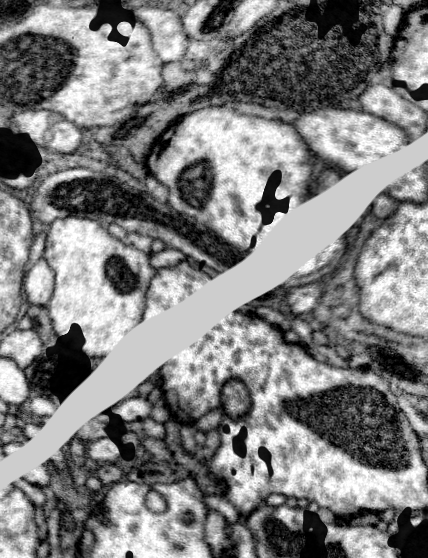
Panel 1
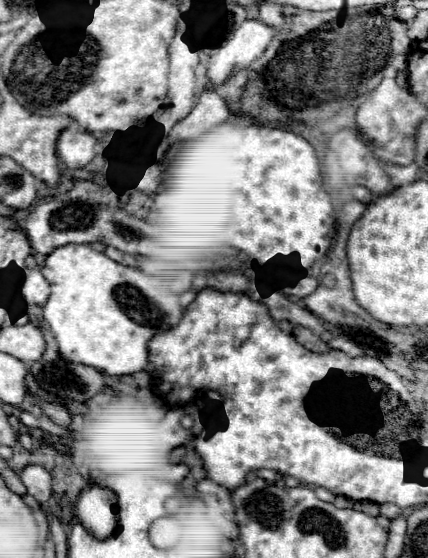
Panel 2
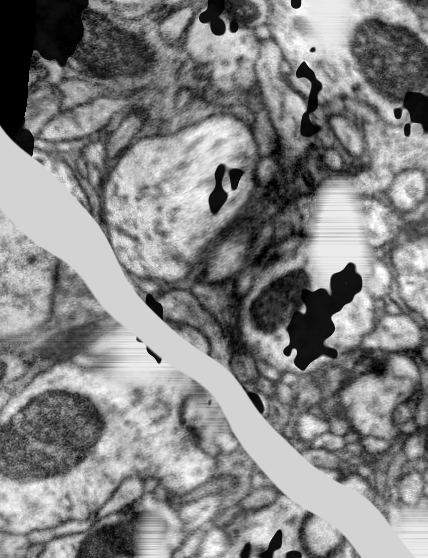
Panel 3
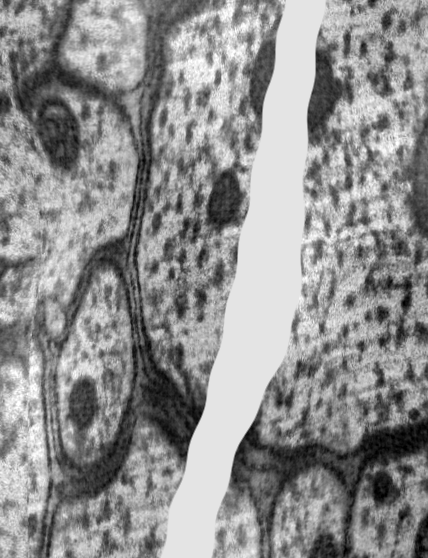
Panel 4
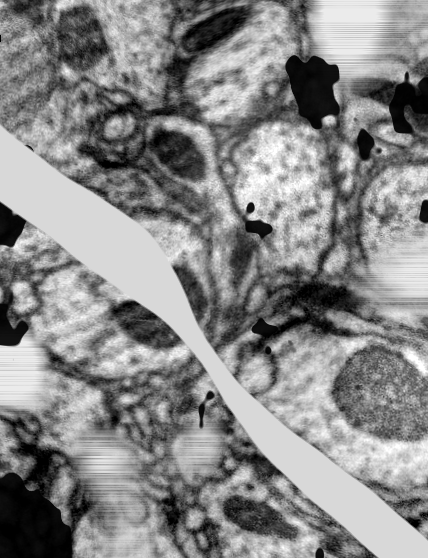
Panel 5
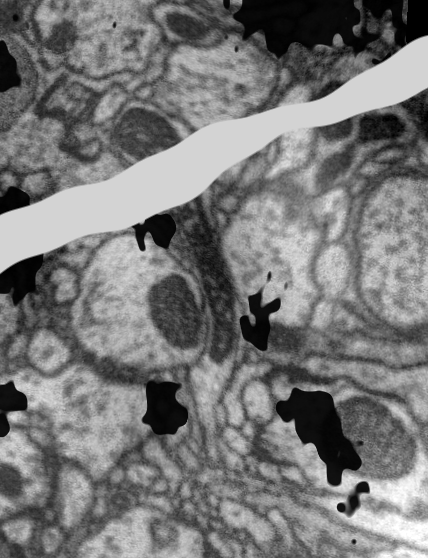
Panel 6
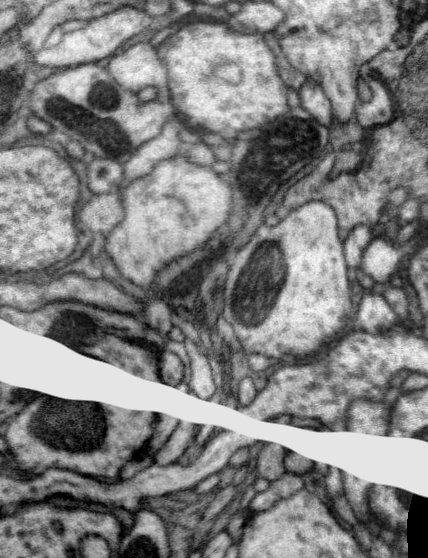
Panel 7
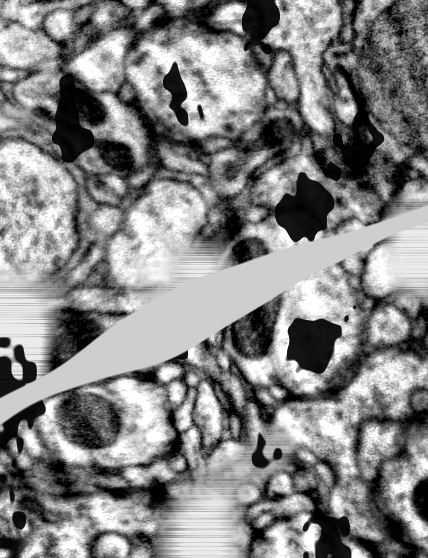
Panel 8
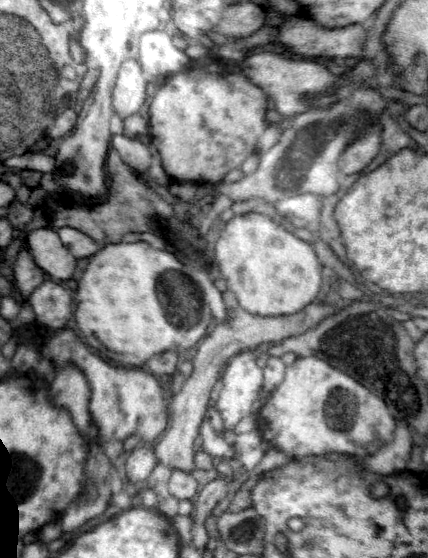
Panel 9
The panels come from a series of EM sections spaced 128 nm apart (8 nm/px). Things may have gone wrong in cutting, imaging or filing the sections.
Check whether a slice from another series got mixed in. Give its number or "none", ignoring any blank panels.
4

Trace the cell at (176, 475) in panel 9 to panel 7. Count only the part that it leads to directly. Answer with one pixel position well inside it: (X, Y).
(225, 496)

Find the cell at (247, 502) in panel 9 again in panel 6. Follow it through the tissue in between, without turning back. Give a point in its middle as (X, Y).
(251, 554)

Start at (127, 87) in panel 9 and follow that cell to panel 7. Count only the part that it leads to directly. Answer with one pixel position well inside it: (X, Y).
(313, 98)

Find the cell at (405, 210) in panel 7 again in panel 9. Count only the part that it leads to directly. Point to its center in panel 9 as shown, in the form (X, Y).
(0, 230)

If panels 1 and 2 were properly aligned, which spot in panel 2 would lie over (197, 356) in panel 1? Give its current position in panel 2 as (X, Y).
(183, 350)

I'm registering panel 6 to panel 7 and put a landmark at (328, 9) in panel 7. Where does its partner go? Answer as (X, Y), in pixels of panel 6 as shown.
(108, 6)

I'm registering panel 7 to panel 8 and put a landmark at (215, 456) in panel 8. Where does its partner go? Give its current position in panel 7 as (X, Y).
(199, 458)

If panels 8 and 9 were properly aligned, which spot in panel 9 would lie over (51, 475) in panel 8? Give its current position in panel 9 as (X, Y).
(371, 474)

